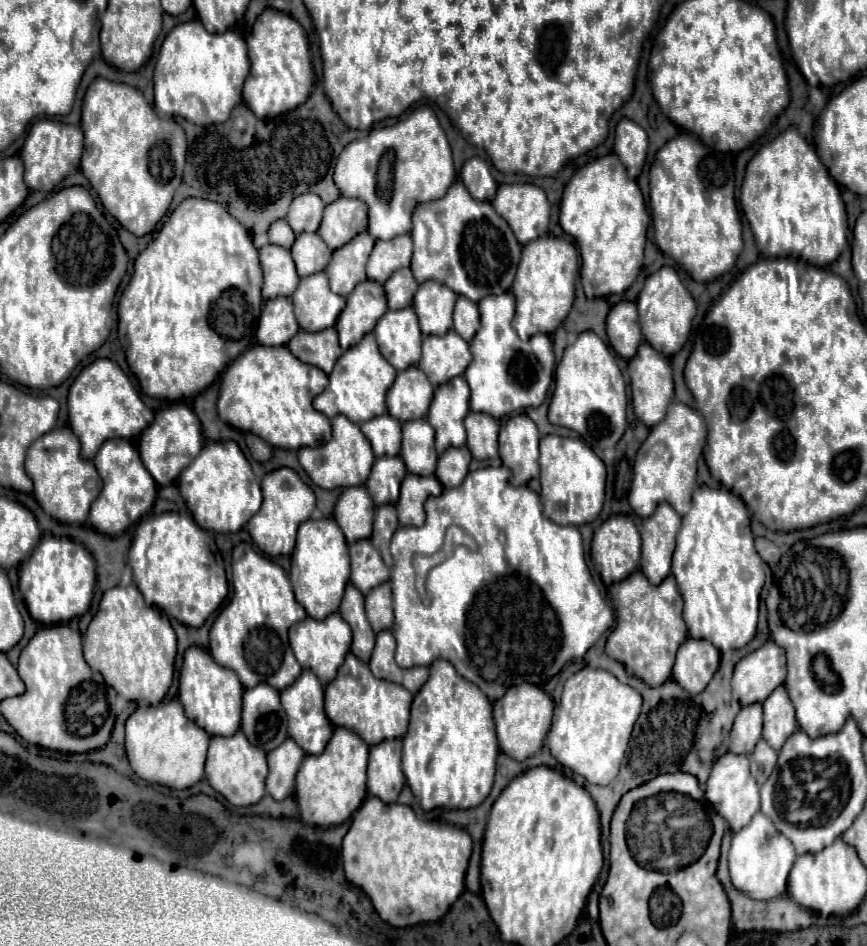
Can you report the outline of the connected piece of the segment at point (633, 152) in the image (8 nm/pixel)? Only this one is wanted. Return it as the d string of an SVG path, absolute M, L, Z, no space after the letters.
M622 118L616 126L616 140L614 140L614 154L622 160L630 178L638 178L644 160L646 160L646 148L648 148L648 138L646 132L628 118Z

